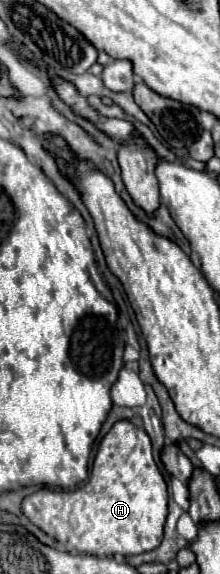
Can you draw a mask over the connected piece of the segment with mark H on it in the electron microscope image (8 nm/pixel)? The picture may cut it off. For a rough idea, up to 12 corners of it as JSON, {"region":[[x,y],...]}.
{"region":[[117,421],[91,477],[21,509],[65,551],[157,549],[167,485],[149,435]]}

